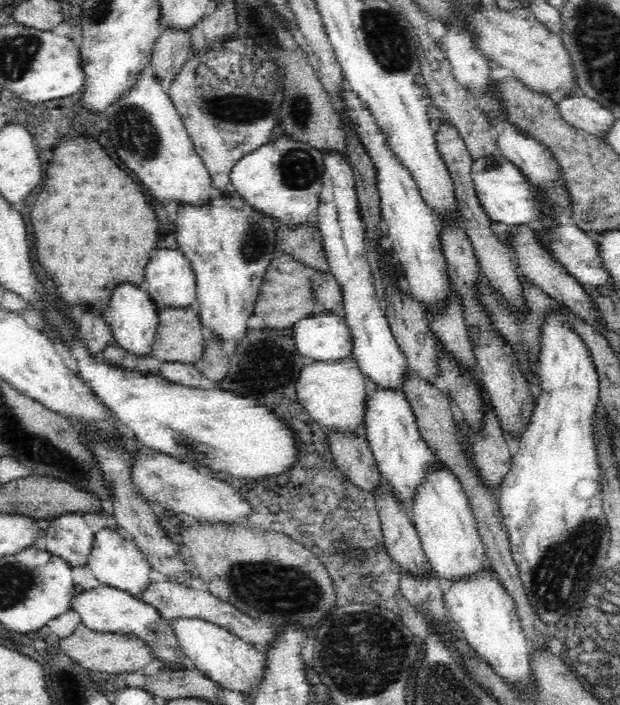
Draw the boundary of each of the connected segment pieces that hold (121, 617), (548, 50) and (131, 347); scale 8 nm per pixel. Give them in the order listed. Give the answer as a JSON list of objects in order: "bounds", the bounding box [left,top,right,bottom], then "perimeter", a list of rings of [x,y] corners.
[{"bounds":[71,586,192,671],"perimeter":[[[96,586],[92,590],[83,591],[74,598],[71,608],[78,611],[81,621],[96,632],[114,632],[124,635],[136,635],[144,640],[151,649],[154,660],[161,662],[161,668],[170,671],[185,671],[192,664],[182,645],[178,643],[177,634],[169,620],[164,619],[154,606],[142,601],[128,592],[108,586]]]},{"bounds":[469,2,578,97],"perimeter":[[[492,2],[478,7],[469,18],[469,24],[477,31],[477,48],[485,52],[496,65],[512,70],[513,76],[530,90],[545,95],[562,91],[567,97],[578,90],[577,71],[561,35],[550,32],[545,24],[538,22],[533,16],[516,16],[510,11],[503,11]]]},{"bounds":[102,280,159,356],"perimeter":[[[130,280],[119,281],[112,288],[108,304],[104,306],[102,313],[113,330],[115,342],[121,344],[124,350],[138,356],[144,356],[148,352],[152,353],[152,346],[159,325],[159,308],[149,292],[144,292],[140,288],[140,283],[134,284]]]}]

